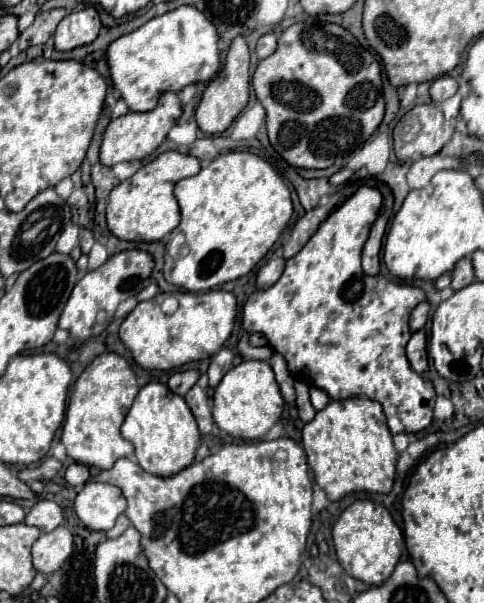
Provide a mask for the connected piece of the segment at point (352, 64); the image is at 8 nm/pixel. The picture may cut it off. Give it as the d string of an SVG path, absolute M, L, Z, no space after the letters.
M319 21L291 25L279 37L277 51L257 65L251 83L267 111L269 141L293 167L331 167L337 157L361 147L383 121L381 65L341 25Z

